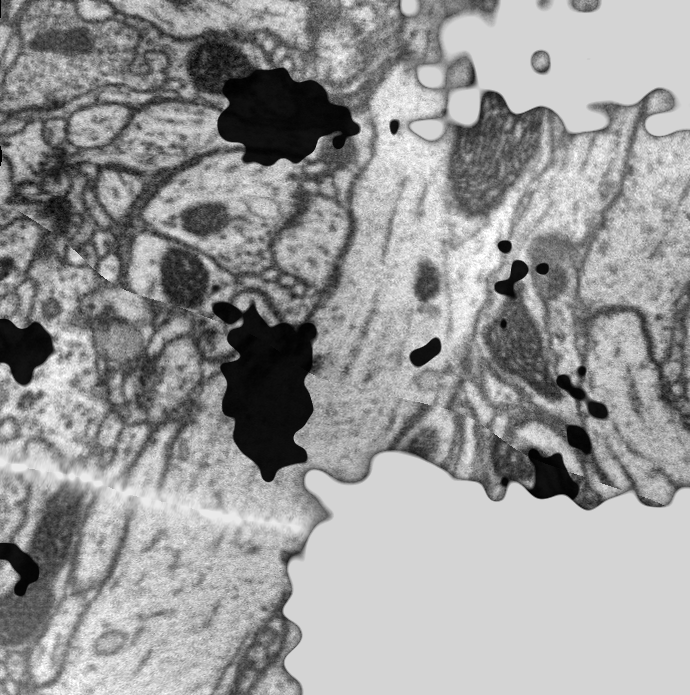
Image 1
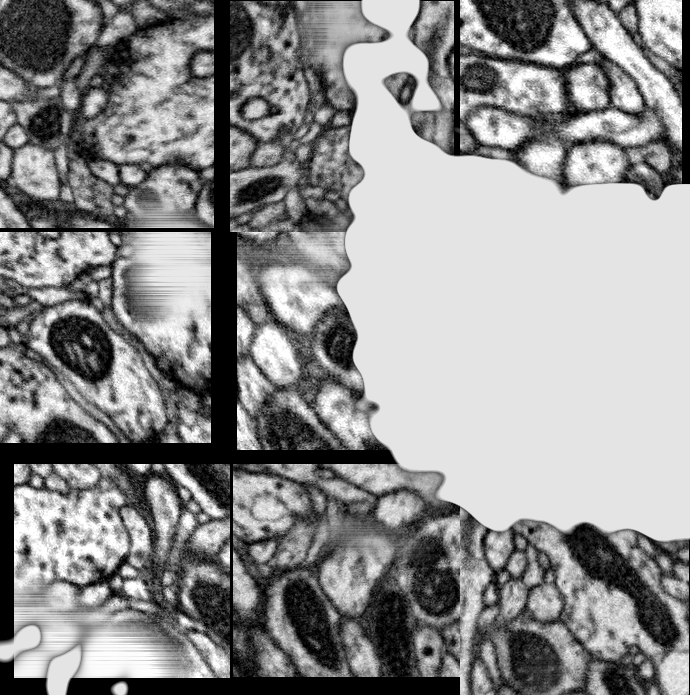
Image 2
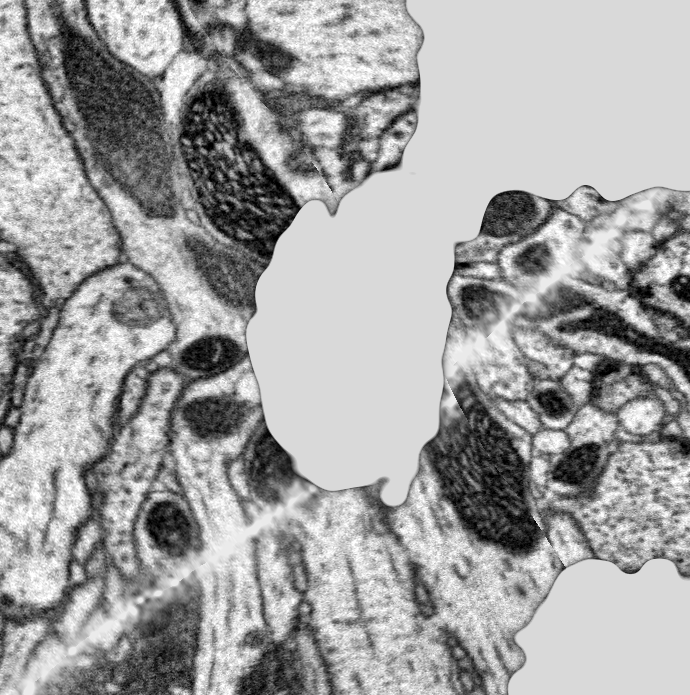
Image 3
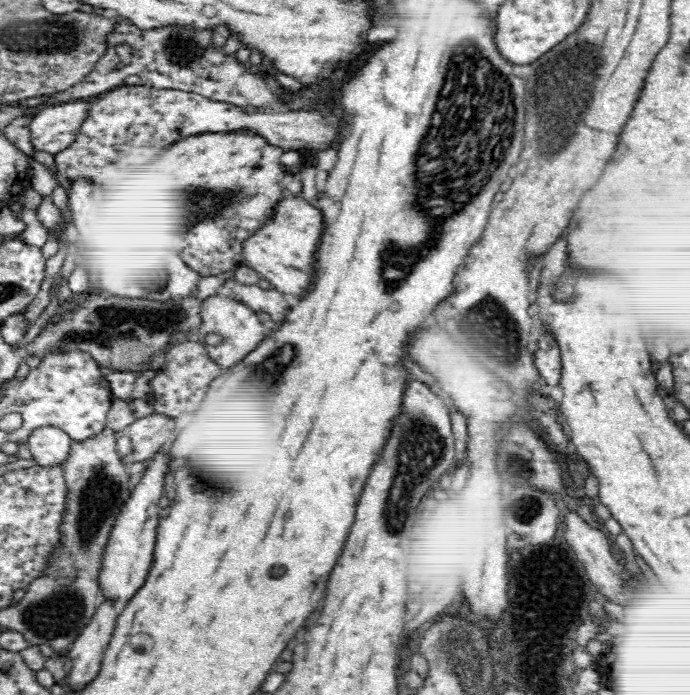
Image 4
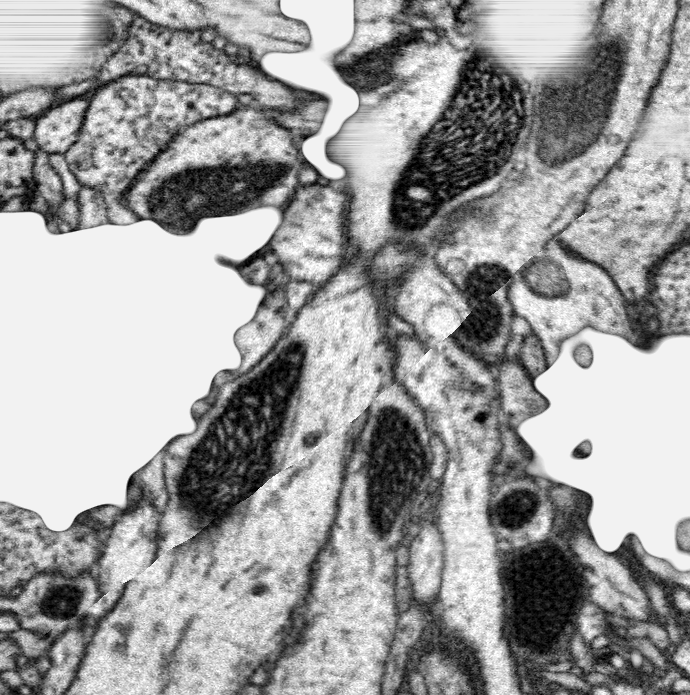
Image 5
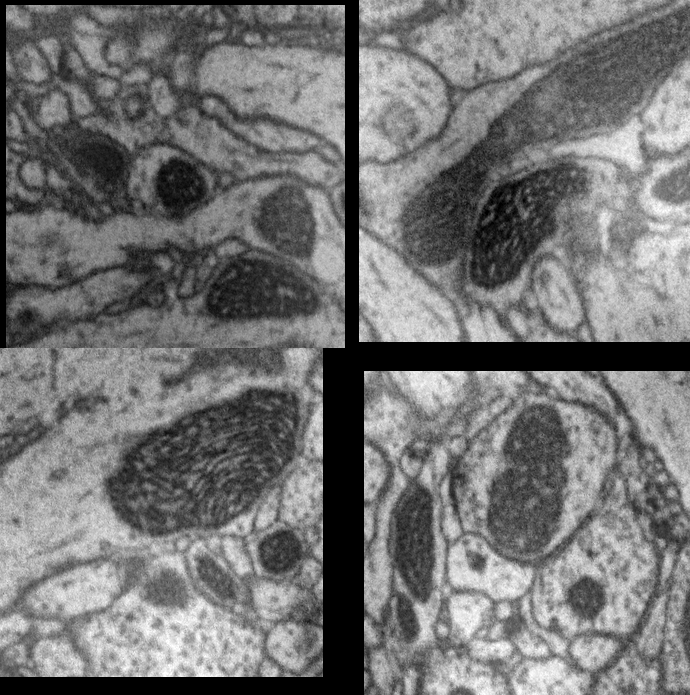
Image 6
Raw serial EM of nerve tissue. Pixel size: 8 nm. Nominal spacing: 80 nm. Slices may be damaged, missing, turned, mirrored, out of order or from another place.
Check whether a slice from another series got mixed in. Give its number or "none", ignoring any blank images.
2

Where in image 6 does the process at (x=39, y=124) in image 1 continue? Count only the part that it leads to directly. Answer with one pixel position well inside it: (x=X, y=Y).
(x=553, y=692)

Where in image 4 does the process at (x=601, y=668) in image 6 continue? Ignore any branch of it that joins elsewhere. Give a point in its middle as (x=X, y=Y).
(x=53, y=129)

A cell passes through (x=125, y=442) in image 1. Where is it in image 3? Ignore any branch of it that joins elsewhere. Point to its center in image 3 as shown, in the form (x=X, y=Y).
(x=521, y=413)

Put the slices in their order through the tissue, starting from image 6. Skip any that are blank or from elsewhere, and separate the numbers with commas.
6, 3, 5, 4, 1

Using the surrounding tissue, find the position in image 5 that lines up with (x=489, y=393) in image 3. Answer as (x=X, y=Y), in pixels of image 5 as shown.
(x=200, y=410)

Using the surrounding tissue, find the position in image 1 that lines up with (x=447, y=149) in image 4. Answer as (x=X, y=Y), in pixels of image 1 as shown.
(x=473, y=158)

